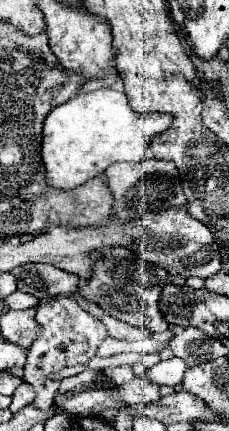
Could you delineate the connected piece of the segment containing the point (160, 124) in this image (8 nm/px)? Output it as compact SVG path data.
M98 89L92 93L78 93L70 101L56 107L44 121L44 137L42 137L42 161L48 171L48 183L58 189L74 189L86 183L88 179L102 175L108 165L116 161L142 161L152 137L160 135L162 131L172 125L172 115L168 113L136 113L130 109L128 95L116 89Z

